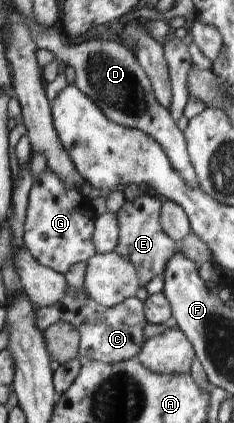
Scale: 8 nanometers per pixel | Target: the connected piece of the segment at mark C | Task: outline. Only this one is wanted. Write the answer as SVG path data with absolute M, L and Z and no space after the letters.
M68 287L68 291L59 305L45 308L35 307L35 321L42 331L57 321L73 325L81 334L79 355L87 360L105 364L131 360L142 349L143 343L146 341L146 337L142 333L147 324L143 301L131 297L115 306L106 307L90 298L83 287L80 290Z

